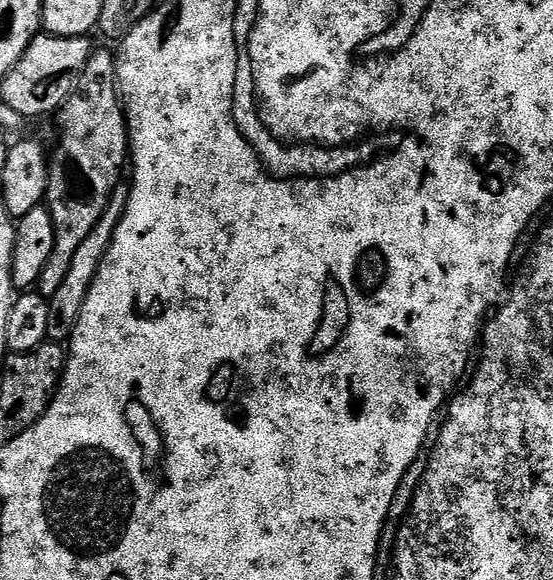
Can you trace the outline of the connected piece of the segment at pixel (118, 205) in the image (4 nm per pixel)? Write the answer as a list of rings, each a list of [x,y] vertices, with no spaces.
[[[119,183],[114,186],[110,195],[110,202],[106,204],[104,215],[98,220],[96,227],[92,227],[88,239],[84,239],[84,243],[80,243],[80,248],[76,250],[76,256],[72,259],[72,264],[68,267],[68,275],[65,276],[64,283],[60,283],[59,289],[56,290],[56,295],[48,298],[50,310],[48,311],[48,331],[46,332],[46,336],[51,342],[69,342],[70,336],[74,334],[74,328],[80,319],[80,311],[84,305],[84,299],[90,290],[90,284],[96,275],[98,265],[102,262],[110,246],[112,235],[122,218],[122,212],[126,206],[126,200],[129,194],[129,184]]]

